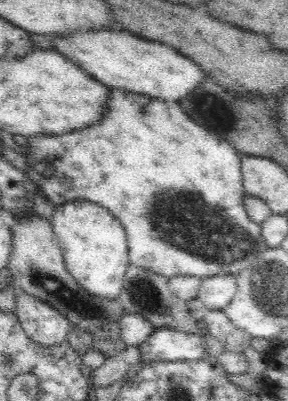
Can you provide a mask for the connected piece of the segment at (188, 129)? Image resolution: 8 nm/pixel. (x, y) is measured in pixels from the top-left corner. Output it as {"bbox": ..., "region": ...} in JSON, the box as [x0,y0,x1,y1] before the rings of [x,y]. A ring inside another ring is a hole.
{"bbox":[26,88,268,280],"region":[[[110,88],[106,111],[97,124],[62,135],[31,137],[29,138],[28,148],[29,154],[26,157],[31,162],[31,167],[26,171],[26,175],[35,184],[38,184],[42,194],[53,204],[60,205],[69,201],[88,200],[109,210],[119,222],[123,222],[128,242],[128,259],[130,264],[135,267],[161,275],[167,280],[177,275],[199,278],[215,275],[237,276],[243,269],[253,266],[253,259],[268,248],[262,237],[260,225],[253,222],[245,211],[244,198],[247,194],[242,179],[241,155],[230,142],[198,125],[197,121],[194,121],[181,109],[180,103],[165,102],[147,97],[147,95],[143,96]]]}

